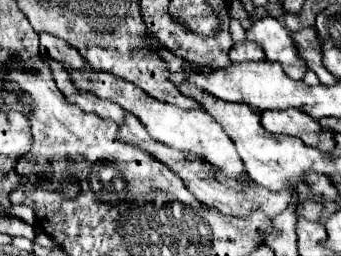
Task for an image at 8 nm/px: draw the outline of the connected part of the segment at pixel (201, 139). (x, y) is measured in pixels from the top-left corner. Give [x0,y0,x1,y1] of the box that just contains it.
[65,61,243,179]

